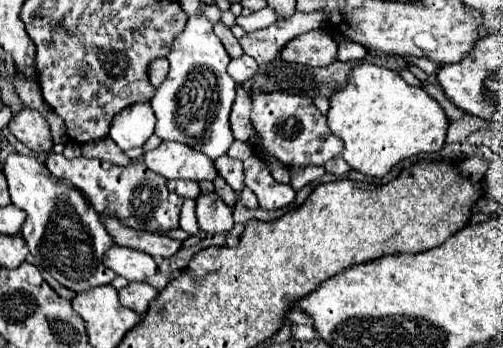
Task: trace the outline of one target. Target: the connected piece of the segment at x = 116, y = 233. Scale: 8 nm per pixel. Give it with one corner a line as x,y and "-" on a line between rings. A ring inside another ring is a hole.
102,215
102,221
108,229
108,233
114,237
116,245
124,245
136,251
144,251
156,259
166,259
172,257
182,243
176,239
170,239
168,235
158,235
158,233
146,233
146,231
134,231
124,227
118,219

